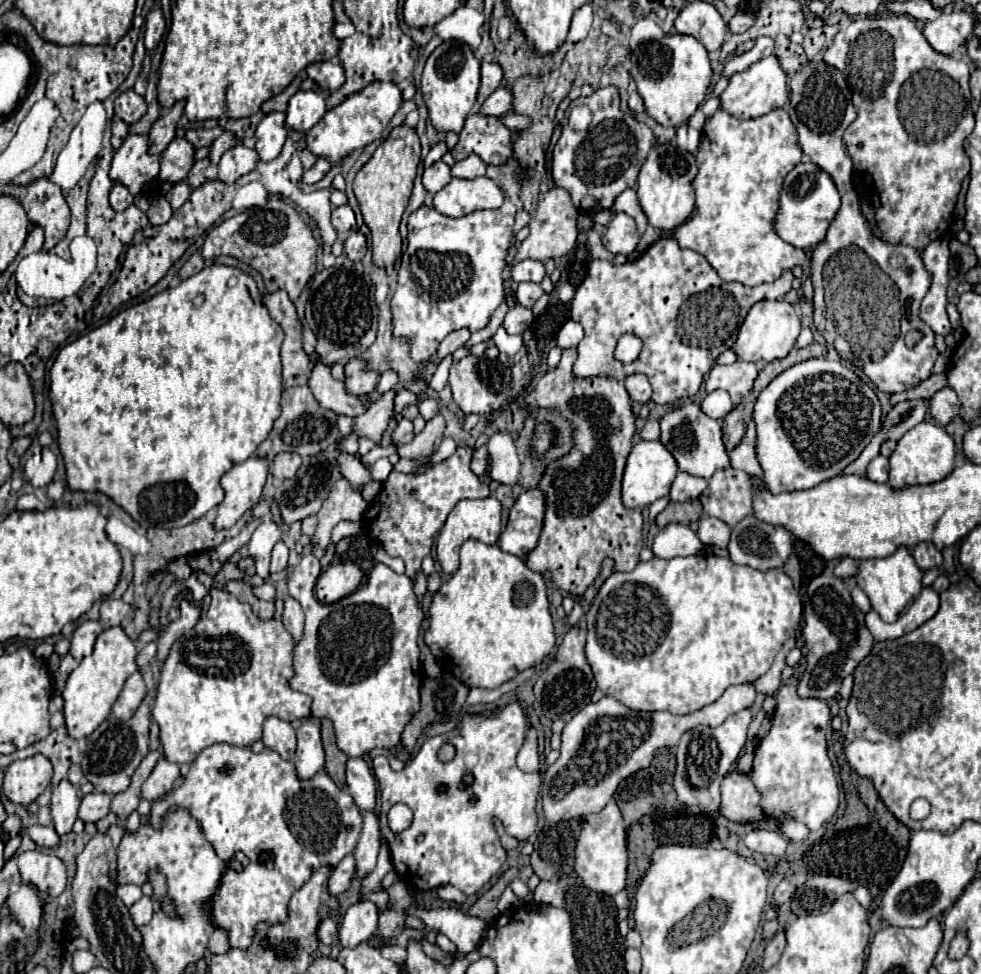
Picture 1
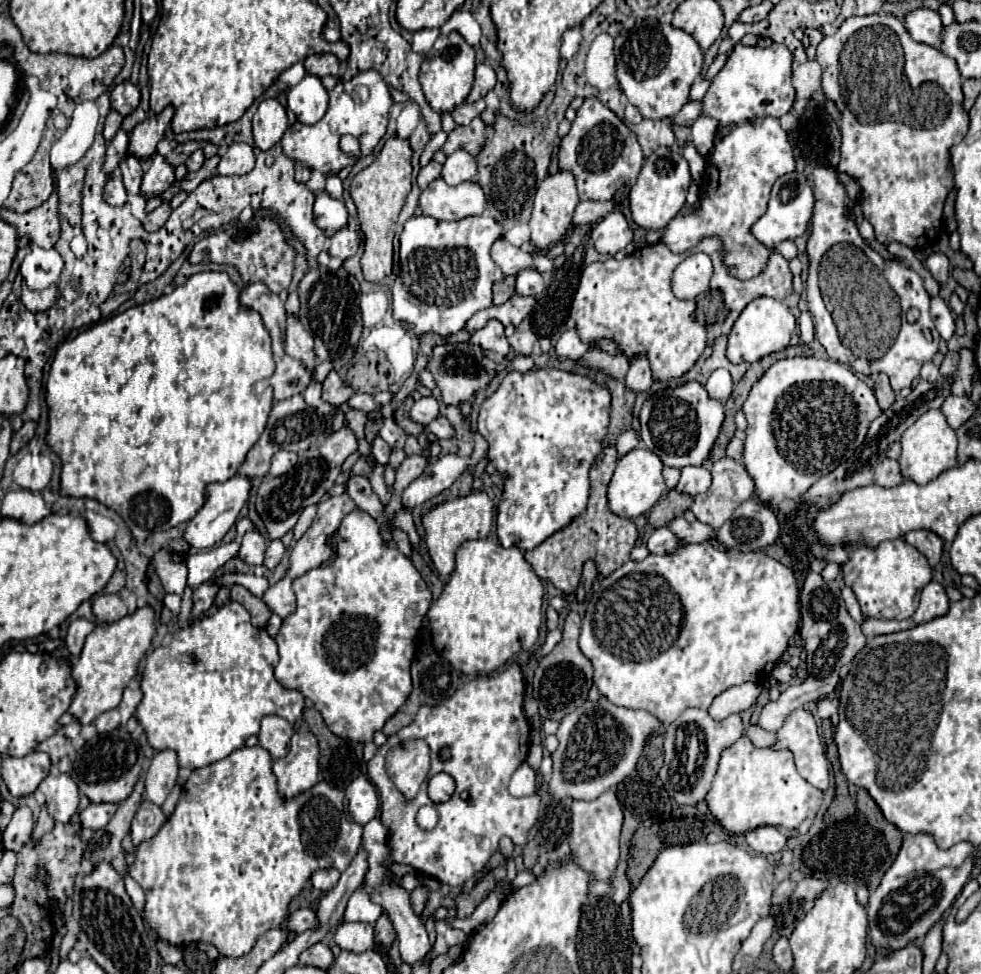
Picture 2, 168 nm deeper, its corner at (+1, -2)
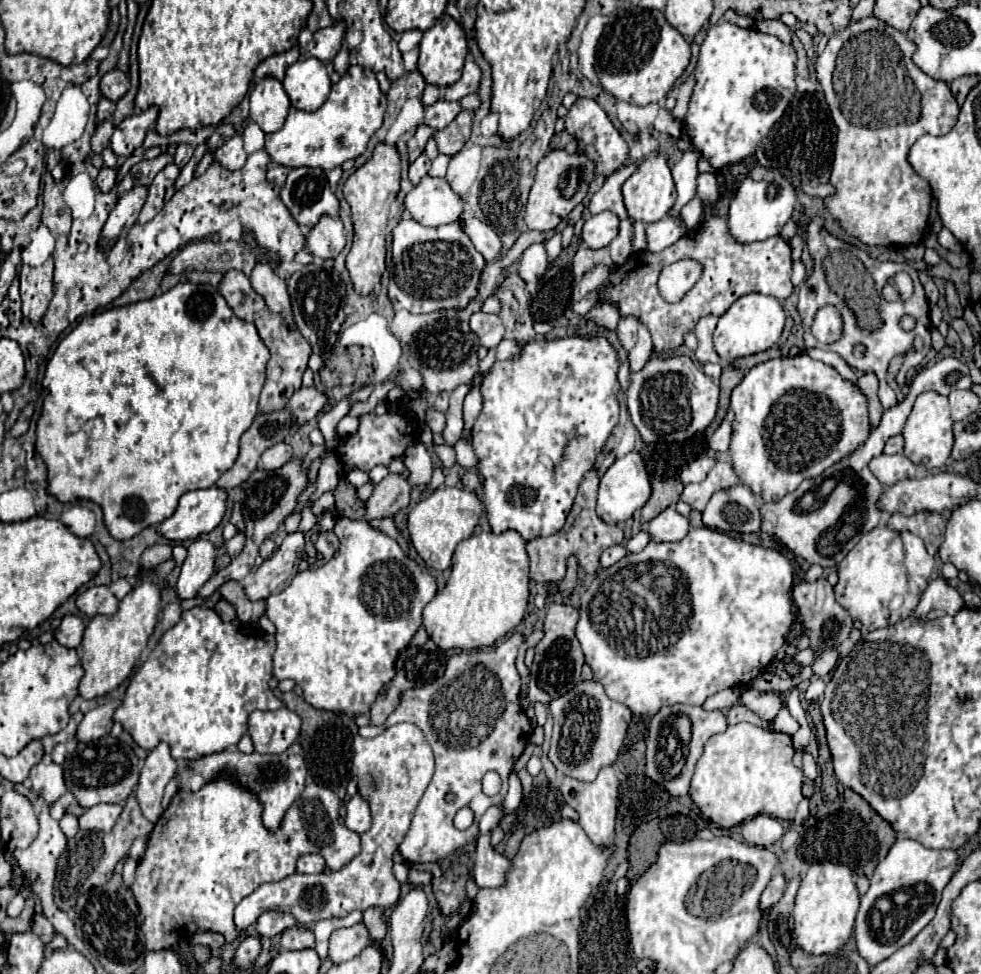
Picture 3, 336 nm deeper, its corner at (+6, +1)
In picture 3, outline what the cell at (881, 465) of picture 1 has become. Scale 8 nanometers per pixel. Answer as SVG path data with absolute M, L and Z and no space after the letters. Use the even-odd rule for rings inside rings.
M881 454L871 460L869 468L877 476L877 480L887 488L905 478L915 478L915 470L917 470L917 466L903 454L893 454L893 456Z

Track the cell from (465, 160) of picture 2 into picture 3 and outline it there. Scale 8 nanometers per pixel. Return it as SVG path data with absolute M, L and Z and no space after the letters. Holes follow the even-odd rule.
M439 154L439 156L433 160L433 164L431 164L431 168L429 168L429 174L431 174L431 176L437 176L437 178L443 178L445 172L447 172L447 164L449 164L449 156Z

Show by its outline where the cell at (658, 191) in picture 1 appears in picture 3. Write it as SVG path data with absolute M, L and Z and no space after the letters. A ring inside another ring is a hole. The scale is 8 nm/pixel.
M651 154L647 156L639 170L623 184L623 200L625 200L625 208L629 212L629 218L633 222L657 222L663 216L667 216L667 212L671 210L673 202L677 198L677 190L675 190L675 182L671 178L671 168L667 164L667 160L659 154Z

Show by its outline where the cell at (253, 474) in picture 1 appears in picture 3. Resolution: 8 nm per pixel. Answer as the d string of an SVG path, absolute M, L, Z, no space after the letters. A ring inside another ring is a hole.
M219 488L193 490L181 496L177 510L157 524L157 534L173 540L195 540L201 534L211 532L221 522L227 508L227 492Z

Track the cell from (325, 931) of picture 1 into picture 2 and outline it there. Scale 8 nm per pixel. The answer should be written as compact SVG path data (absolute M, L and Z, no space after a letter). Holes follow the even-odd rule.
M298 909L296 913L292 913L288 917L288 929L290 931L302 933L302 931L308 931L308 929L318 929L318 927L320 927L318 915L312 909Z

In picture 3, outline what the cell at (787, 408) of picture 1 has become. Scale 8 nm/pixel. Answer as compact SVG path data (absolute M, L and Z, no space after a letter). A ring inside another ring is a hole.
M805 352L793 358L781 356L753 366L739 386L735 386L731 394L731 408L735 412L729 446L733 470L739 480L765 502L781 500L805 478L823 474L829 466L855 452L871 432L867 418L867 398L863 392L855 384L843 380L835 368L809 358Z

